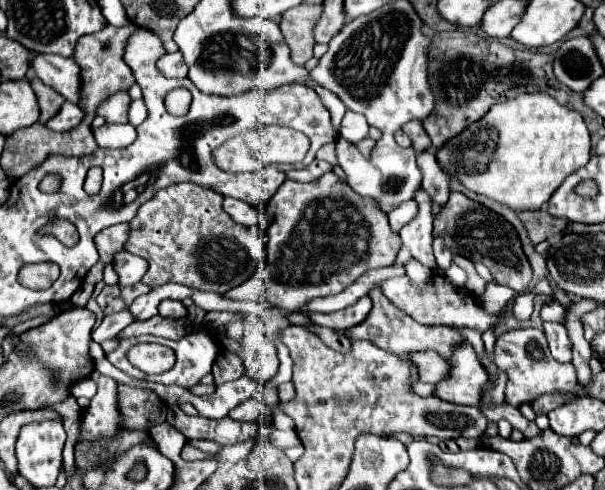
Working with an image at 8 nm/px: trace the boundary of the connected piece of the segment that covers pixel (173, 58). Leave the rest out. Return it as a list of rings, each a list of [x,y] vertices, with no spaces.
[[[180,52],[164,54],[158,60],[158,68],[160,72],[164,72],[164,76],[172,76],[172,78],[184,78],[188,74],[188,64],[184,62],[184,56]]]

